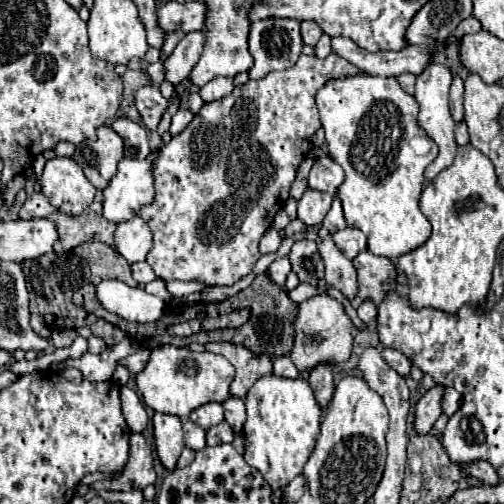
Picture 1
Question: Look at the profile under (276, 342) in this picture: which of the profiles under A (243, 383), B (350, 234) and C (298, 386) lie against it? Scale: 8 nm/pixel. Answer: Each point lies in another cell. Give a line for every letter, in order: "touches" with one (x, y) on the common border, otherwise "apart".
A: touches (244, 346)
B: apart
C: apart

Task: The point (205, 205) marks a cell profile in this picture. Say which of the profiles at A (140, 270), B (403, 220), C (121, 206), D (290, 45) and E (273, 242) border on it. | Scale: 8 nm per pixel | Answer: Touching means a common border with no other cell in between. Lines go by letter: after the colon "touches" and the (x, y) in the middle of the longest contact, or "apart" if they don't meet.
A: touches (151, 267)
B: touches (323, 85)
C: touches (153, 178)
D: touches (278, 70)
E: touches (260, 241)

